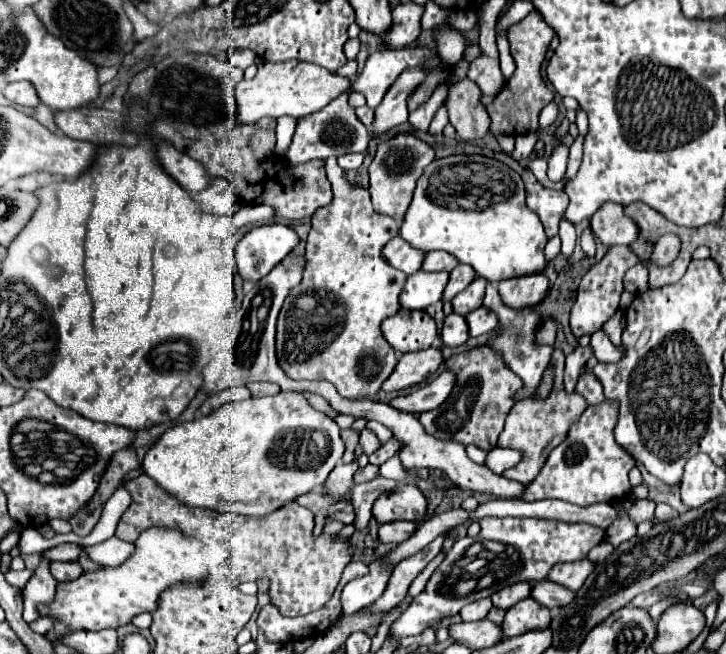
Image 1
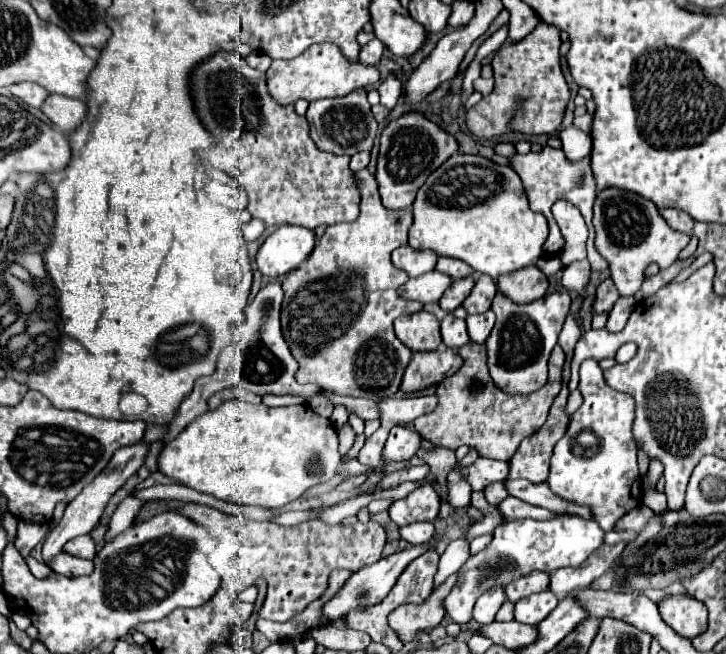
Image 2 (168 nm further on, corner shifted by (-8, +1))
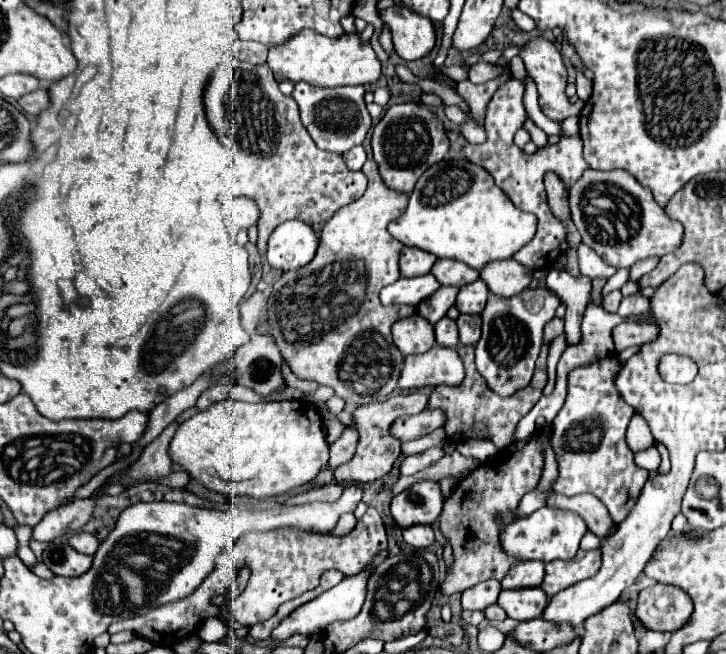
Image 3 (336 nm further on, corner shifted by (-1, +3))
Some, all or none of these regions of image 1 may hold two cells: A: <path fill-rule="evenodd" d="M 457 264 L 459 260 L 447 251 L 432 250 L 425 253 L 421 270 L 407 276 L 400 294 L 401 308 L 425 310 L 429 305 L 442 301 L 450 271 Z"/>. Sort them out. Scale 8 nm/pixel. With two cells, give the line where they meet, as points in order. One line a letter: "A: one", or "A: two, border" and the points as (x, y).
A: two, border (421, 270), (443, 270), (449, 273)

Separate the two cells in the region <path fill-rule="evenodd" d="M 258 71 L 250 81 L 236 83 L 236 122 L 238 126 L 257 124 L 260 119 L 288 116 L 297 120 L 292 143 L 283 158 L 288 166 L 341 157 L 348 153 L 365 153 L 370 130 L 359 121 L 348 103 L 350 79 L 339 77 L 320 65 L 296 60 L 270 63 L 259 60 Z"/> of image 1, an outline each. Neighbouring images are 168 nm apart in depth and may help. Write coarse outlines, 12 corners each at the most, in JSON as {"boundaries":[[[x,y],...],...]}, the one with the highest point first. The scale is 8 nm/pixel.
{"boundaries":[[[259,60],[236,83],[238,126],[299,120],[350,79],[320,65]],[[349,92],[297,120],[288,166],[365,153]]]}

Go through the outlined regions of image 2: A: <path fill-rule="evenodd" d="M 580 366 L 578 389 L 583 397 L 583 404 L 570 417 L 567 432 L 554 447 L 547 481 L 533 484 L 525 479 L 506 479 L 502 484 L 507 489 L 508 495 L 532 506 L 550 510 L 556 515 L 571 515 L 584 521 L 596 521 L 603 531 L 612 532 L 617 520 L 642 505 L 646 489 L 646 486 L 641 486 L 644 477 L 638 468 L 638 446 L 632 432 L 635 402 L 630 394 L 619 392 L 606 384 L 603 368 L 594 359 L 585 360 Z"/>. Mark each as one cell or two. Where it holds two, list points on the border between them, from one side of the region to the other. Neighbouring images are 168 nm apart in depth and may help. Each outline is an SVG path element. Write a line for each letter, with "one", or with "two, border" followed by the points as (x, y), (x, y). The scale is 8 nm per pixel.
A: two, border (546, 482), (558, 495), (570, 501), (589, 505), (592, 508), (594, 520)

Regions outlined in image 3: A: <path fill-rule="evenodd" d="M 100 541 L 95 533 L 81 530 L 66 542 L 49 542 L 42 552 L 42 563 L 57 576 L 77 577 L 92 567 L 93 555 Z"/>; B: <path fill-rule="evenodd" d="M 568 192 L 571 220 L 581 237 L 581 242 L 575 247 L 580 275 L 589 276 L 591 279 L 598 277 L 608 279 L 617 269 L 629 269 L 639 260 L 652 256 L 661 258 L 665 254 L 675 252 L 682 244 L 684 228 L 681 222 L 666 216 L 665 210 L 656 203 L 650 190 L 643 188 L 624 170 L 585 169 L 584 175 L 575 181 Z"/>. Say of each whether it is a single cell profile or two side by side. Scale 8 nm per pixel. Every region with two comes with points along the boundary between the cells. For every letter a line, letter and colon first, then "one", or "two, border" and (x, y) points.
A: two, border (66, 543), (77, 551), (92, 556)
B: two, border (581, 242), (585, 243), (600, 258), (616, 269)

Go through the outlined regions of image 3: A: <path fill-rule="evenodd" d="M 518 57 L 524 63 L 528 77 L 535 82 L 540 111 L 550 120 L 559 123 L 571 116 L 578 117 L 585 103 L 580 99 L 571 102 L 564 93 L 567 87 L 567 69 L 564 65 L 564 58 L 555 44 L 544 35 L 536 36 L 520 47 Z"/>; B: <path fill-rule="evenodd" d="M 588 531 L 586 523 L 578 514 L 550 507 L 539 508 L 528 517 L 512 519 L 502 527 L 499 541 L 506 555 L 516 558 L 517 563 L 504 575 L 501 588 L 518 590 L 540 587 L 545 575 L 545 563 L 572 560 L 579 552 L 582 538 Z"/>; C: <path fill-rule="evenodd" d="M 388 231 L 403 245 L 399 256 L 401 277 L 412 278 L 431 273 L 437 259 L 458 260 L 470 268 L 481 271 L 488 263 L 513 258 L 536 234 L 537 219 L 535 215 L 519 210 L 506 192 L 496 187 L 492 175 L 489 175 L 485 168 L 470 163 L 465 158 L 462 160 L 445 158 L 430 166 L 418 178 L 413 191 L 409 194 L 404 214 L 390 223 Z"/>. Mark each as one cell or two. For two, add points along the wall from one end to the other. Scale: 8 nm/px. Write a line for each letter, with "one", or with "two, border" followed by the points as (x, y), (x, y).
A: one
B: two, border (517, 561), (538, 559), (544, 563)
C: two, border (403, 245), (412, 245), (429, 251), (436, 259)

